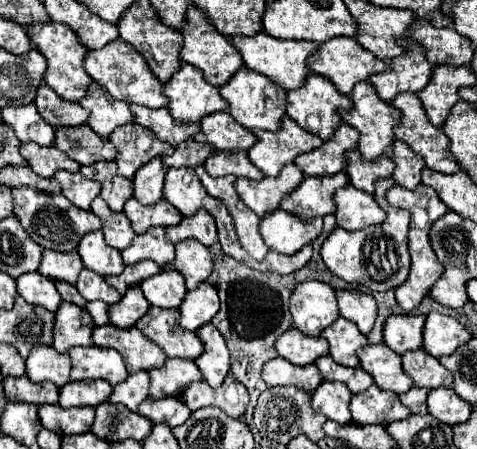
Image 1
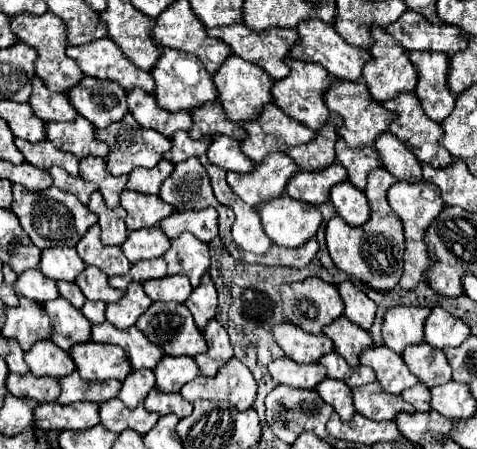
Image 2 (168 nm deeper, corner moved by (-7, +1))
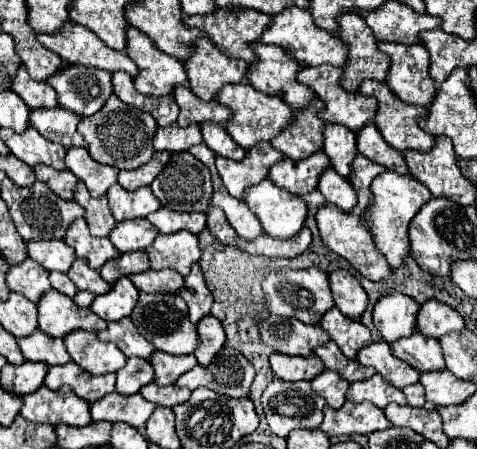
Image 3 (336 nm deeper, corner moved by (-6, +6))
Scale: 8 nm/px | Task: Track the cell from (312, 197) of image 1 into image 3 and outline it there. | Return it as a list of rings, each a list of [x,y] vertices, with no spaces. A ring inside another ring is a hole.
[[[318,151],[318,153],[314,153],[306,159],[298,159],[298,161],[284,157],[282,161],[274,163],[268,169],[268,177],[276,185],[282,185],[284,189],[288,189],[290,193],[302,195],[302,193],[310,193],[316,189],[318,179],[328,165],[330,165],[330,161],[324,151]]]

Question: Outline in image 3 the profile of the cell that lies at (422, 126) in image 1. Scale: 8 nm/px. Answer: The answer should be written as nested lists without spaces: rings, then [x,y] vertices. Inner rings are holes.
[[[364,81],[358,91],[362,95],[372,95],[376,97],[378,101],[378,111],[376,111],[376,117],[374,117],[374,123],[378,127],[378,131],[382,133],[384,141],[388,145],[392,145],[394,149],[398,151],[408,151],[408,149],[414,149],[414,151],[428,151],[434,147],[434,137],[426,131],[422,131],[418,127],[418,119],[420,117],[426,117],[426,107],[418,107],[418,105],[406,105],[404,101],[398,101],[398,97],[388,89],[386,83],[382,81]]]

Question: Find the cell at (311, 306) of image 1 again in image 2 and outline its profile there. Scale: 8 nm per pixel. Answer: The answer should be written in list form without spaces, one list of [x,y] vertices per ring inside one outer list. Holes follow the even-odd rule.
[[[307,278],[279,288],[285,302],[285,320],[311,334],[321,334],[323,326],[343,314],[343,298],[337,286],[321,278]]]

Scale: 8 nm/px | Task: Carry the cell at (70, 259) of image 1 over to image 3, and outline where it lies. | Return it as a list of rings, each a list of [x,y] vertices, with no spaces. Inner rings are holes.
[[[42,239],[42,241],[28,241],[26,245],[28,245],[28,255],[40,265],[44,265],[48,271],[66,273],[76,259],[74,251],[64,241]]]

